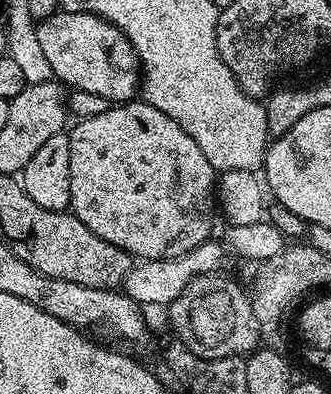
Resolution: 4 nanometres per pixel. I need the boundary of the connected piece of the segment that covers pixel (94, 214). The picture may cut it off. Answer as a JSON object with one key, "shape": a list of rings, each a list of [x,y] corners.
{"shape":[[[145,101],[112,104],[101,116],[78,119],[69,130],[69,176],[70,213],[77,215],[89,232],[117,244],[132,259],[177,258],[212,237],[211,221],[217,218],[217,171],[177,120],[169,120],[165,112],[157,112]]]}

